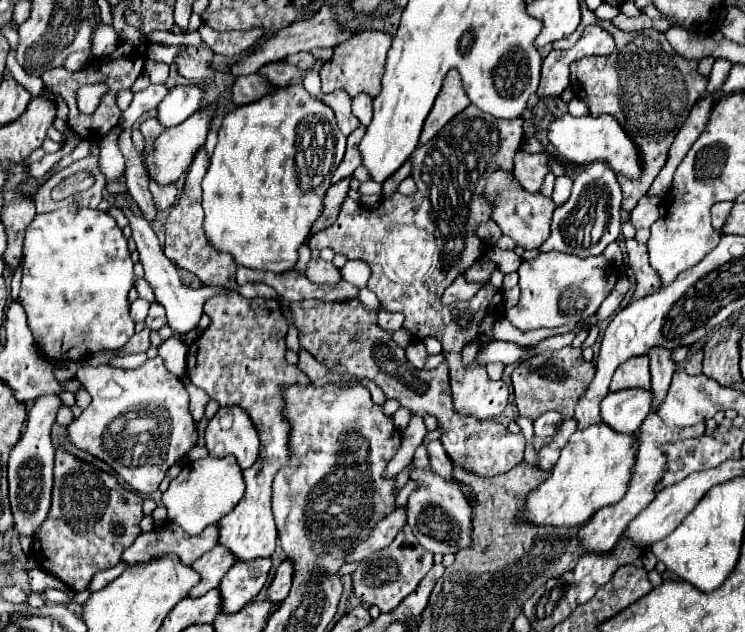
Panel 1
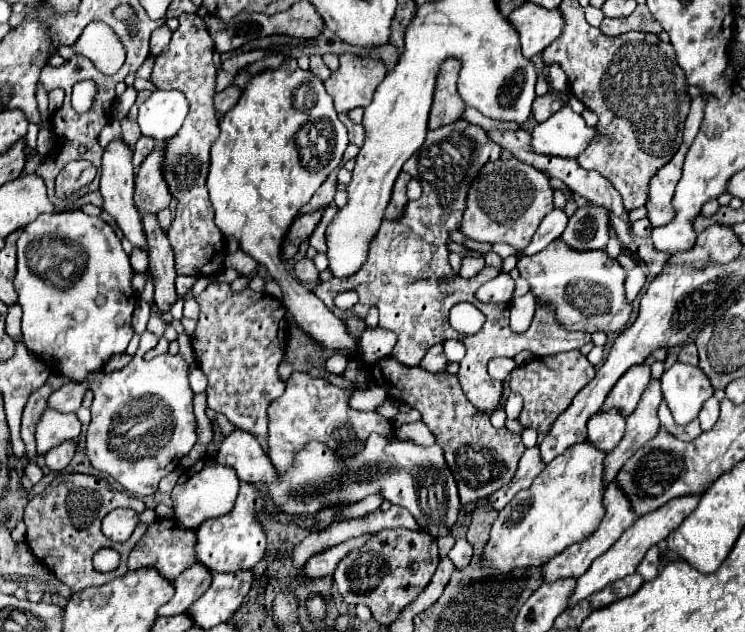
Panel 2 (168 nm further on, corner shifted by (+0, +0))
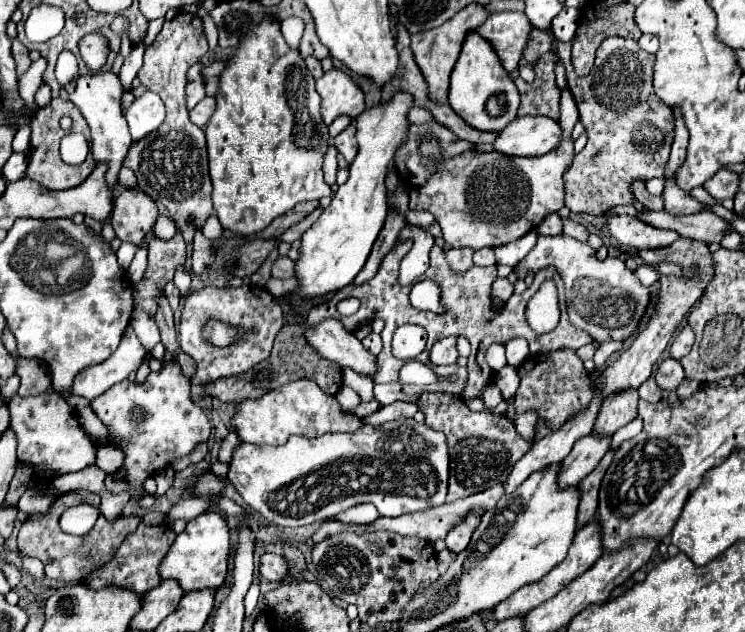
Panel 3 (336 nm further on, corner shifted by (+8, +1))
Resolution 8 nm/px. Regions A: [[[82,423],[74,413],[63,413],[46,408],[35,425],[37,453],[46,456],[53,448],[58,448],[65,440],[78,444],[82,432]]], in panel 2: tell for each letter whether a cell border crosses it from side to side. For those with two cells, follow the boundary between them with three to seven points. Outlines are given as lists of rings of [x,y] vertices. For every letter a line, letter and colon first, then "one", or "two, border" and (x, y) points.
A: one

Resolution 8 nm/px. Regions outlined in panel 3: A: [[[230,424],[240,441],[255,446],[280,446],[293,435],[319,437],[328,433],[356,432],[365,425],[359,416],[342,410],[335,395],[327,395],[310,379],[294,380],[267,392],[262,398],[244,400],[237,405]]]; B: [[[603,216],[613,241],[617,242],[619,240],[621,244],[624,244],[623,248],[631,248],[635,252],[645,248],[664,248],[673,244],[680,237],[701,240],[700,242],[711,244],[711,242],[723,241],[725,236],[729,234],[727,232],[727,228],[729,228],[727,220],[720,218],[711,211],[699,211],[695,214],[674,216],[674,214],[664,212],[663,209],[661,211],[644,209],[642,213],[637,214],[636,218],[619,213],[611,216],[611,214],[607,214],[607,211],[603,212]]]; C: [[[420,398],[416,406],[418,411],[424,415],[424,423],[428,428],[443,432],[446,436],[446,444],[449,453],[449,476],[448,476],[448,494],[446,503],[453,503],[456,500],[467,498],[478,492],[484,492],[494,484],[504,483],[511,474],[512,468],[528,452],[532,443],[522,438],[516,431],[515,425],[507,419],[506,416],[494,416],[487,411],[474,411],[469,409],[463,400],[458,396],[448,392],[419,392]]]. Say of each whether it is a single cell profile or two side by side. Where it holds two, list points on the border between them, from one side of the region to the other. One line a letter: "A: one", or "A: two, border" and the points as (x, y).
A: one
B: two, border (637, 217), (656, 227), (674, 229), (680, 236)
C: one

